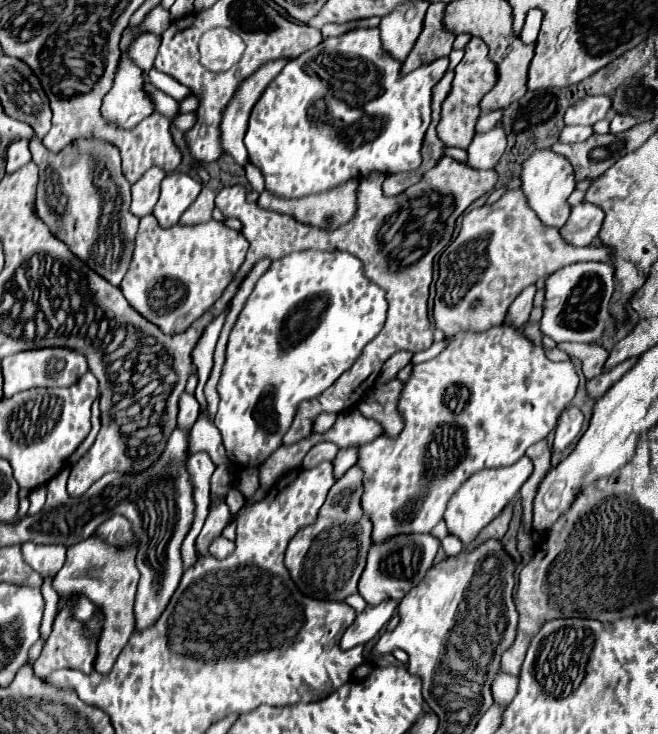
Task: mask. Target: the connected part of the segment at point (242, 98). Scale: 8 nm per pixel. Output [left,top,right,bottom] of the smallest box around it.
[221,59,287,165]

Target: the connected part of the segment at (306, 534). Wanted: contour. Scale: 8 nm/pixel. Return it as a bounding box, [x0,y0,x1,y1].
[285,467,371,601]

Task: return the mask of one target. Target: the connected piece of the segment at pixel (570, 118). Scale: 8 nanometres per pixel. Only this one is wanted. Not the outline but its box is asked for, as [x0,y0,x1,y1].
[565,95,611,125]

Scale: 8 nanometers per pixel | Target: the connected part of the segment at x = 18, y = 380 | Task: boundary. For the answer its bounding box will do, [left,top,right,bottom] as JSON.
[1,347,87,397]

